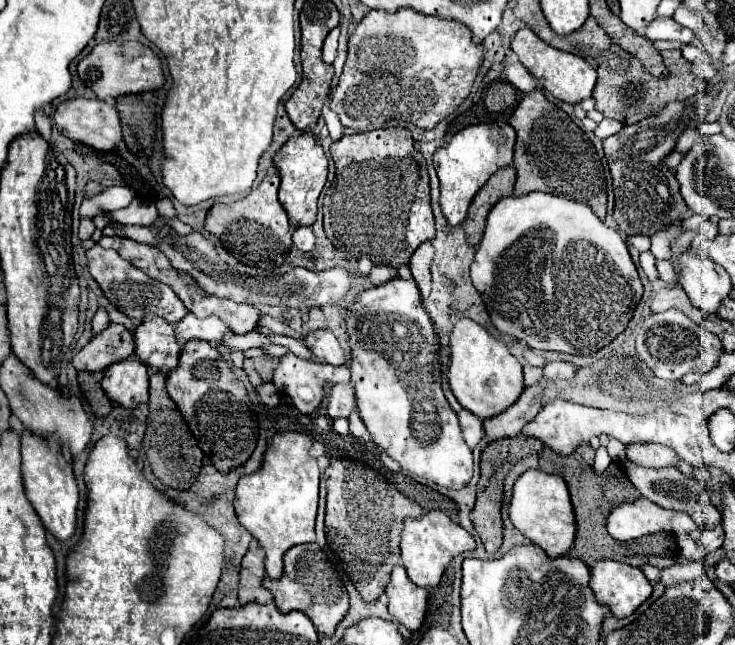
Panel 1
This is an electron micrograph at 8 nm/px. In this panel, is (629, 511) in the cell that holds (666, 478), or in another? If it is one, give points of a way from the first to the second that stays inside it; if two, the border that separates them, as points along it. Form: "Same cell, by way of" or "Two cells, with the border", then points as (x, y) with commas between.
Two cells, with the border (639, 495), (645, 496), (652, 502), (667, 509), (687, 512), (695, 519), (698, 531)

